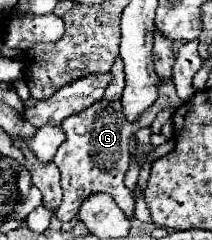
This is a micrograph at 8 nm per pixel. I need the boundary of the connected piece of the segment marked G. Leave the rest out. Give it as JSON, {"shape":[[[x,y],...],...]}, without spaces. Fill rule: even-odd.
{"shape":[[[99,101],[91,107],[83,109],[81,113],[65,119],[61,123],[65,129],[65,145],[57,151],[53,159],[61,171],[61,187],[63,187],[63,201],[55,213],[59,221],[71,221],[79,215],[79,207],[85,197],[93,193],[109,193],[115,203],[125,211],[129,219],[135,217],[135,199],[131,191],[125,187],[123,177],[129,169],[129,141],[137,133],[137,125],[125,123],[121,117],[121,103],[107,103]]]}

